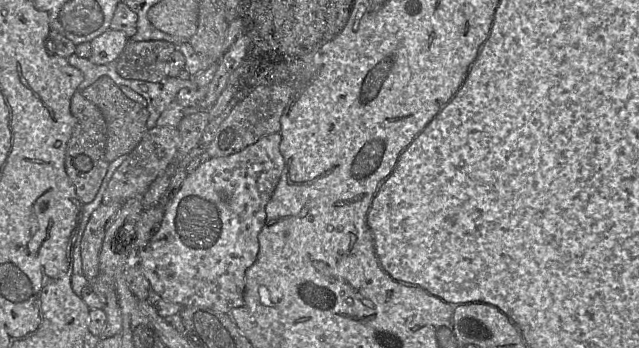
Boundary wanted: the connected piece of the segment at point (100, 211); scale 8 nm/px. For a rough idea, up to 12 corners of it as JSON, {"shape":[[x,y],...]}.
{"shape":[[102,203],[85,227],[80,248],[89,283],[100,274],[105,233],[121,206]]}

